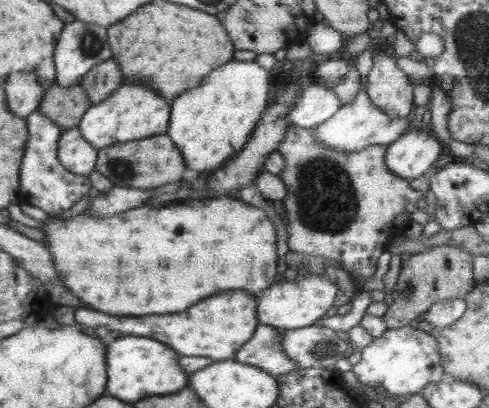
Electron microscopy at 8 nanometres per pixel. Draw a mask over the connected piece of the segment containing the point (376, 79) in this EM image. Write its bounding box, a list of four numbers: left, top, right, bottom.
[366,49,414,118]

